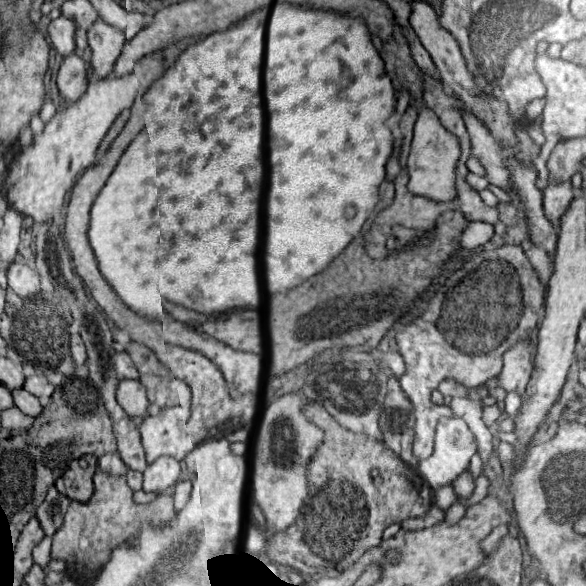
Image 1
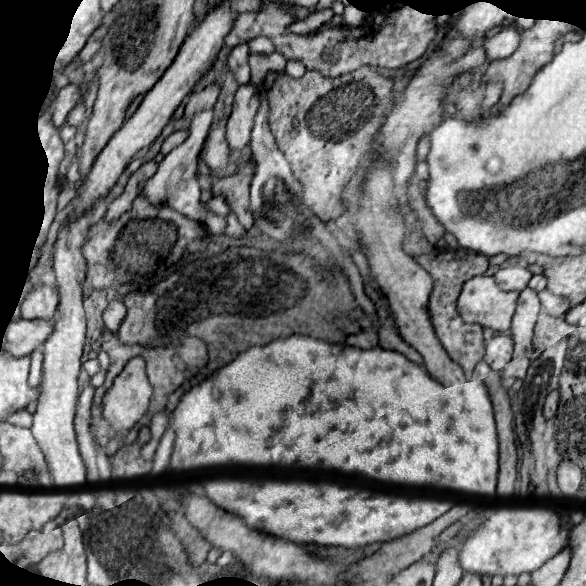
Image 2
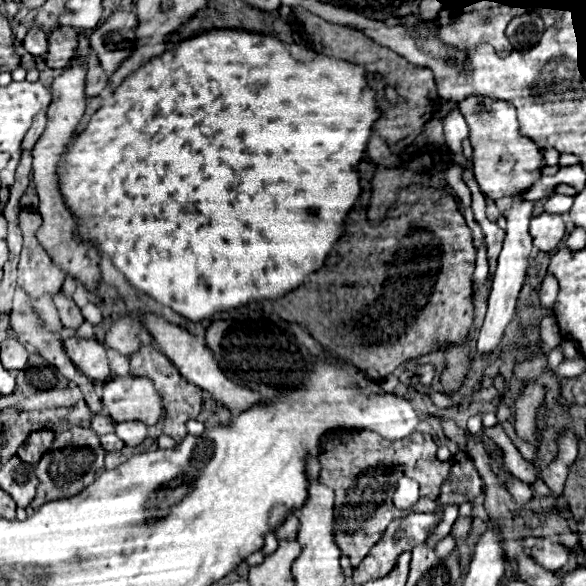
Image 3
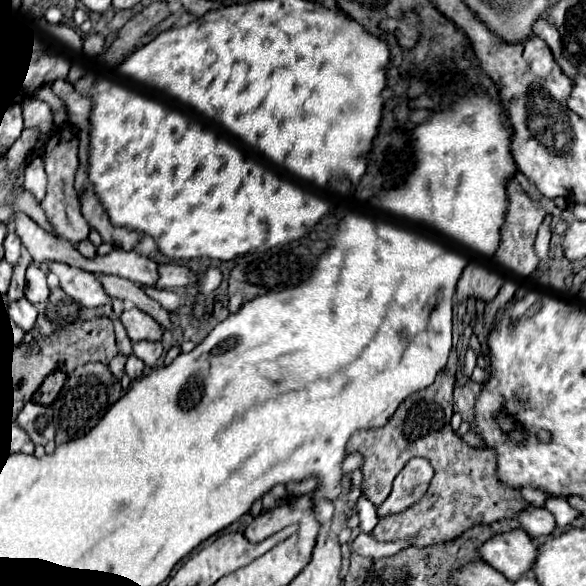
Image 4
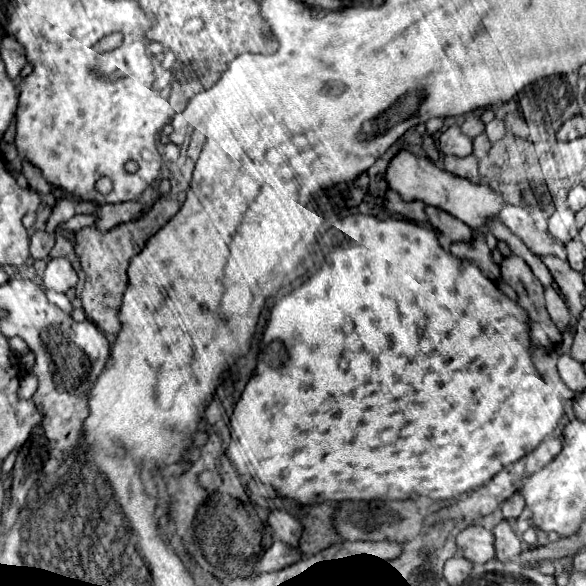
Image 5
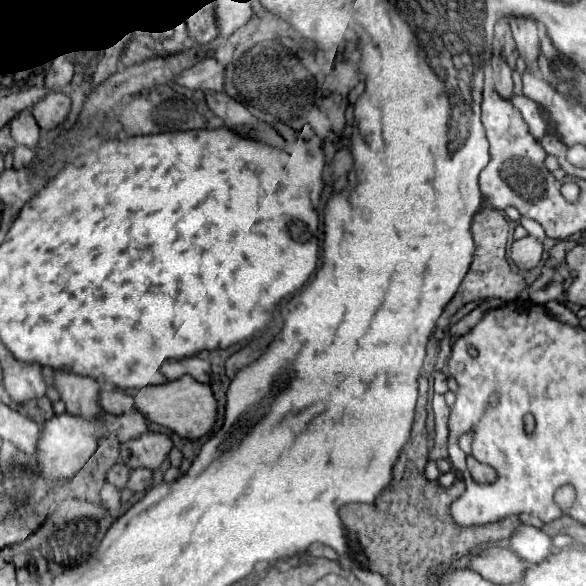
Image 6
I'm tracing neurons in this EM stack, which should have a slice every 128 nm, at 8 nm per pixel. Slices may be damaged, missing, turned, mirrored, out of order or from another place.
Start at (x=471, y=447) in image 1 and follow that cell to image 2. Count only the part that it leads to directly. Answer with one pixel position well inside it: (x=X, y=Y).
(x=214, y=150)

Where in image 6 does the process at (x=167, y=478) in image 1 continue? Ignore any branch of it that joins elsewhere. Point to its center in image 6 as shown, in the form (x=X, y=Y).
(x=150, y=451)

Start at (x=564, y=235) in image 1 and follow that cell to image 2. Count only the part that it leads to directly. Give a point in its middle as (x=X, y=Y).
(x=197, y=52)

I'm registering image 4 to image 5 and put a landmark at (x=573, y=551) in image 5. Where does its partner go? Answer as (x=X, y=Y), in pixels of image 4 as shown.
(x=30, y=2)

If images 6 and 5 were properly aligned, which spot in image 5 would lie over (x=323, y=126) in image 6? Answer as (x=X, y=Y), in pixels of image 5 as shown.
(x=230, y=451)

